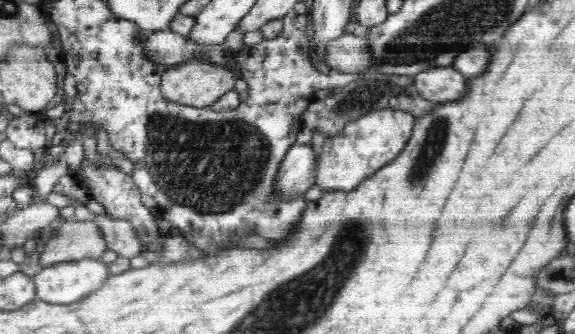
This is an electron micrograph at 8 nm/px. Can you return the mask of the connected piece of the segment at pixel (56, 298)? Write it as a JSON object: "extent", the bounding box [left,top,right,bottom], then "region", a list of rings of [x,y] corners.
{"extent":[32,259,109,304],"region":[[[83,259],[42,267],[32,280],[36,298],[51,304],[69,304],[97,290],[109,276],[103,261]]]}

